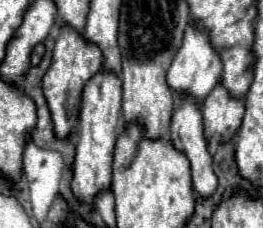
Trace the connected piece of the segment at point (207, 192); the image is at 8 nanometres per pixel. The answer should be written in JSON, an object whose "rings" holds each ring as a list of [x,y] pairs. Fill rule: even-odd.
{"rings":[[[183,101],[183,105],[177,105],[171,119],[169,141],[177,151],[187,155],[191,163],[193,189],[197,195],[203,199],[211,197],[217,189],[217,177],[213,173],[213,157],[207,149],[207,141],[203,141],[201,109],[187,105],[187,101]]]}

